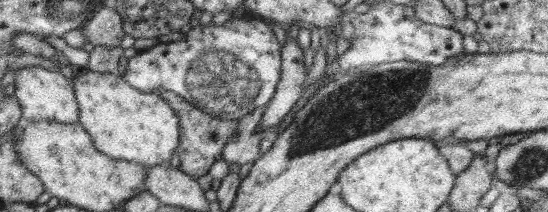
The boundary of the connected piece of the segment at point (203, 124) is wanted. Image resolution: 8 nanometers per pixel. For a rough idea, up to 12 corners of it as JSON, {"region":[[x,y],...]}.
{"region":[[164,89],[179,119],[178,169],[195,179],[223,160],[239,120]]}

